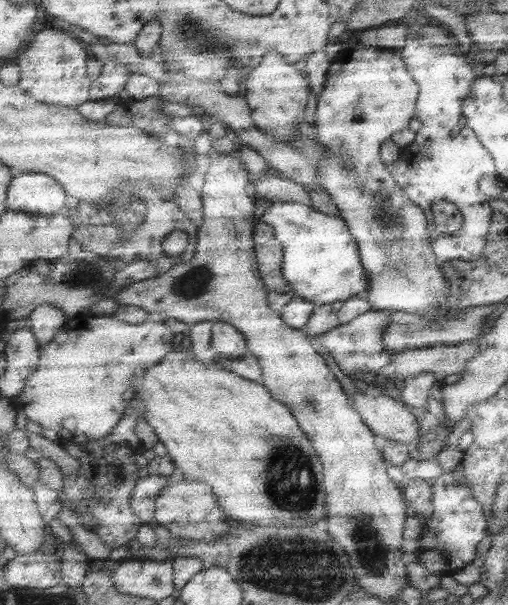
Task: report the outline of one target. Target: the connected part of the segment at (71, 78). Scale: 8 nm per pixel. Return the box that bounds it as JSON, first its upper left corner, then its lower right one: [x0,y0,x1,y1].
[16,29,92,108]

